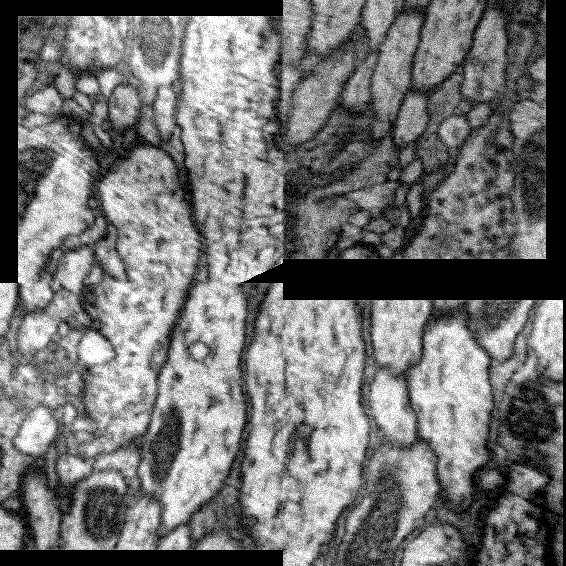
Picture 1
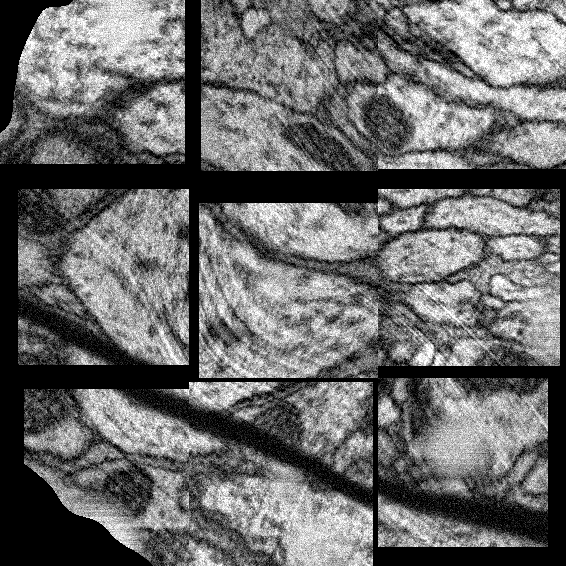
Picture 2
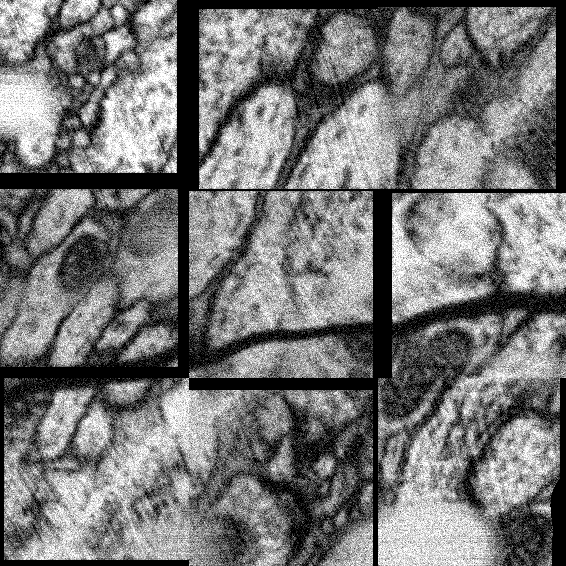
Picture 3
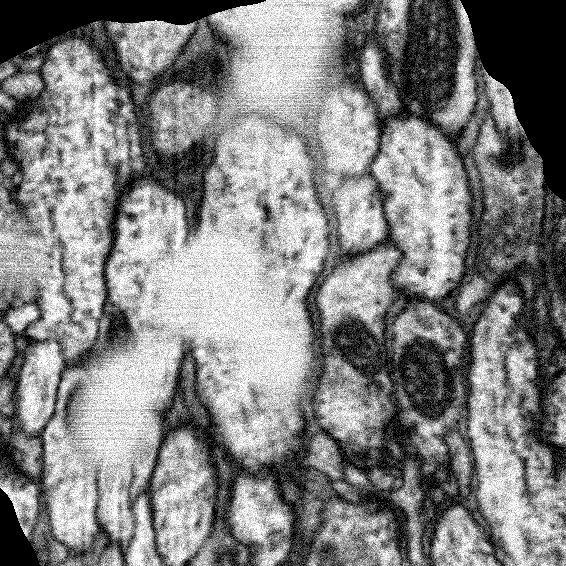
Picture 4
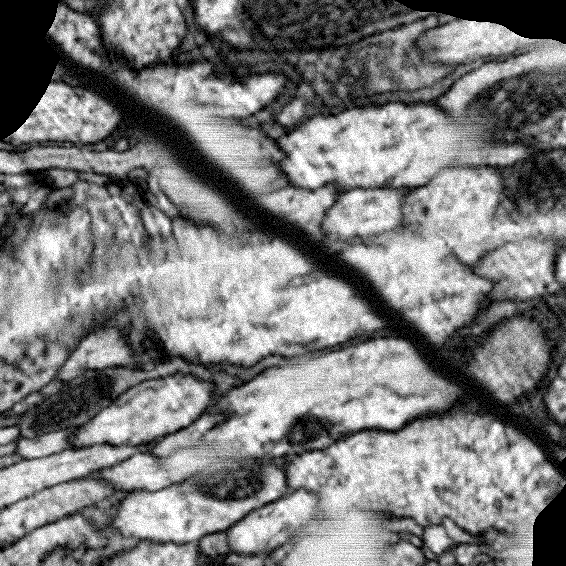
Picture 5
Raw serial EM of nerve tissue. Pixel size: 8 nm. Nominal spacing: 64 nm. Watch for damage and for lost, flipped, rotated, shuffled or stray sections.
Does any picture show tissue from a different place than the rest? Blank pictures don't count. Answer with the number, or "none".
none

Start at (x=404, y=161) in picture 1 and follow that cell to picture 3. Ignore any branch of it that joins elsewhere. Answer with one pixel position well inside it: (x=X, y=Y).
(x=69, y=490)

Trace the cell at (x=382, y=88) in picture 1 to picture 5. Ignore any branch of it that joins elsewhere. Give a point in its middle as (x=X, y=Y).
(x=30, y=475)

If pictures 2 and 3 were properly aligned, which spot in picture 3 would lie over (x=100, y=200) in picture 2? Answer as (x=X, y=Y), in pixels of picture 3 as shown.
(x=351, y=77)

